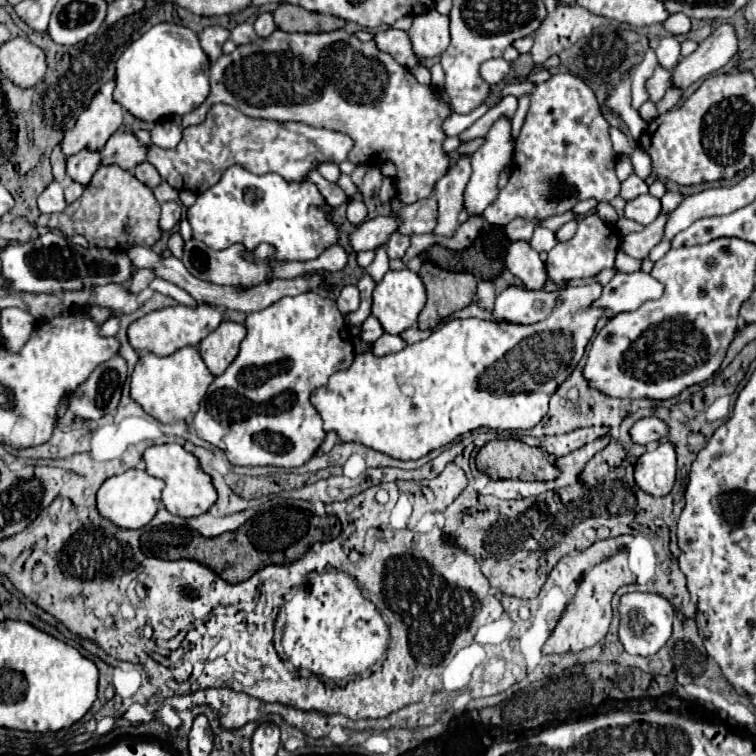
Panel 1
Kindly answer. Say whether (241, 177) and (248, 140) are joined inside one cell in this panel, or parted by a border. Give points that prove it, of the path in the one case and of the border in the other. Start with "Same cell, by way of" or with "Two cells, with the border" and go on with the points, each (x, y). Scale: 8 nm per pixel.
Two cells, with the border (197, 196), (216, 185), (224, 171), (235, 164), (243, 165), (252, 173), (258, 175), (274, 172), (289, 182), (307, 180)

